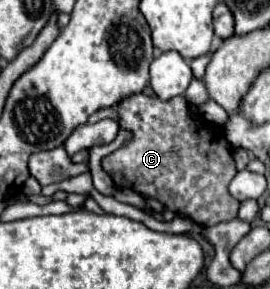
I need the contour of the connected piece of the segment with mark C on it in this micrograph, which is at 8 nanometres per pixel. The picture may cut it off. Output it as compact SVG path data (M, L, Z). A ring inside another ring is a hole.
M141 92L121 100L117 112L121 126L131 130L133 138L103 158L103 170L115 186L131 188L147 200L159 200L167 210L187 216L201 226L215 226L237 218L239 202L227 190L229 178L237 170L223 128L207 122L201 124L199 118L193 118L185 96L163 102Z

